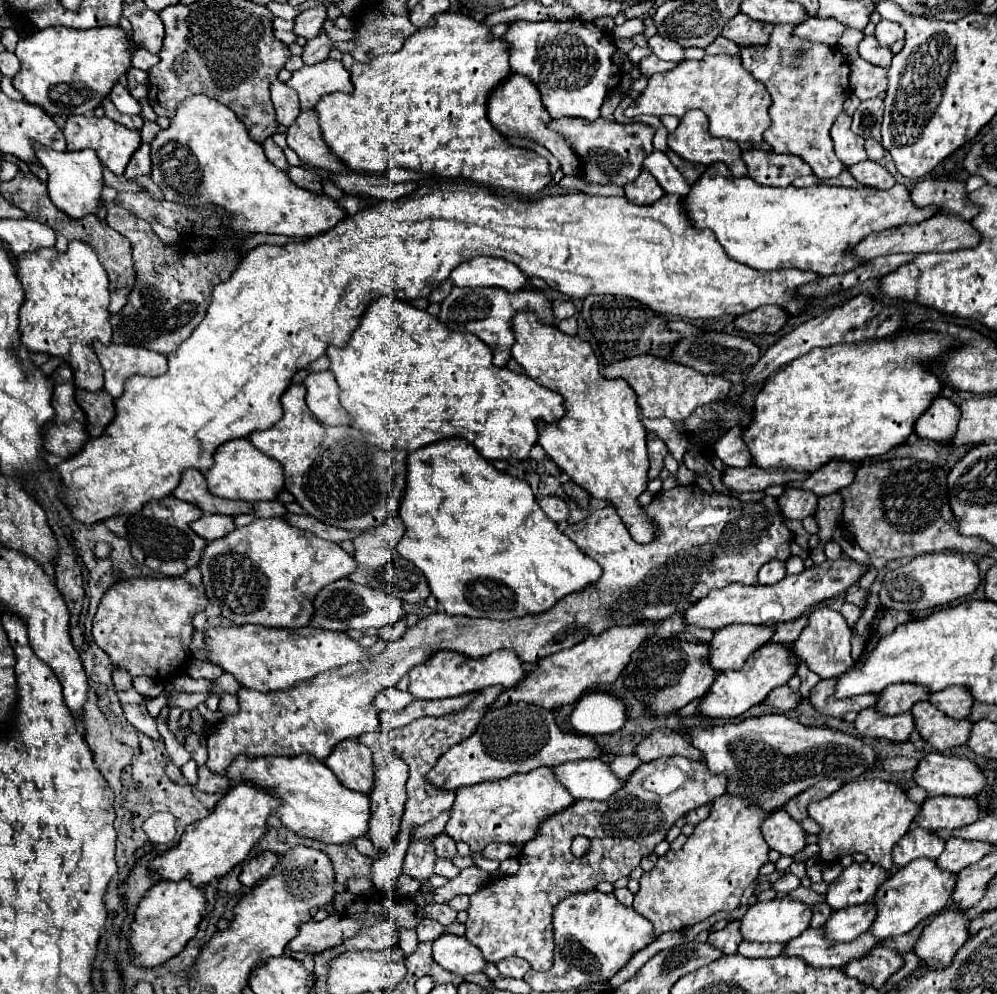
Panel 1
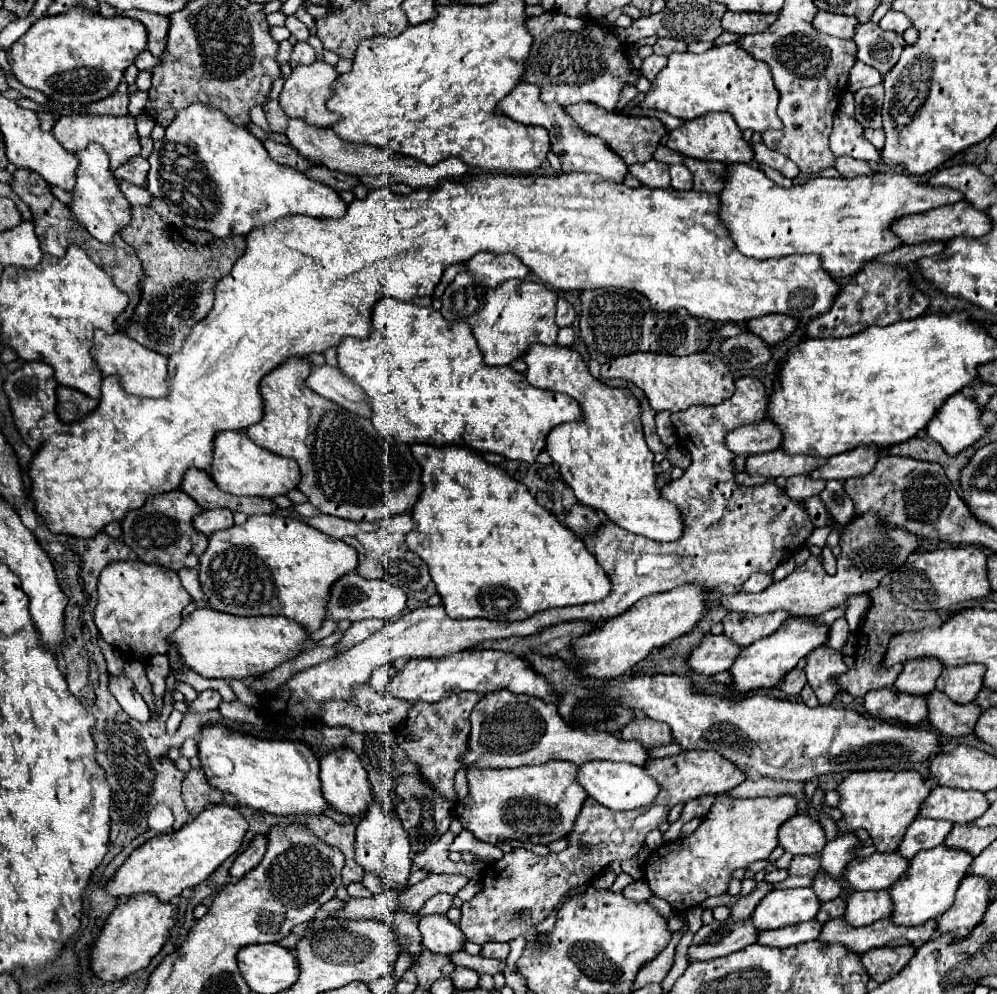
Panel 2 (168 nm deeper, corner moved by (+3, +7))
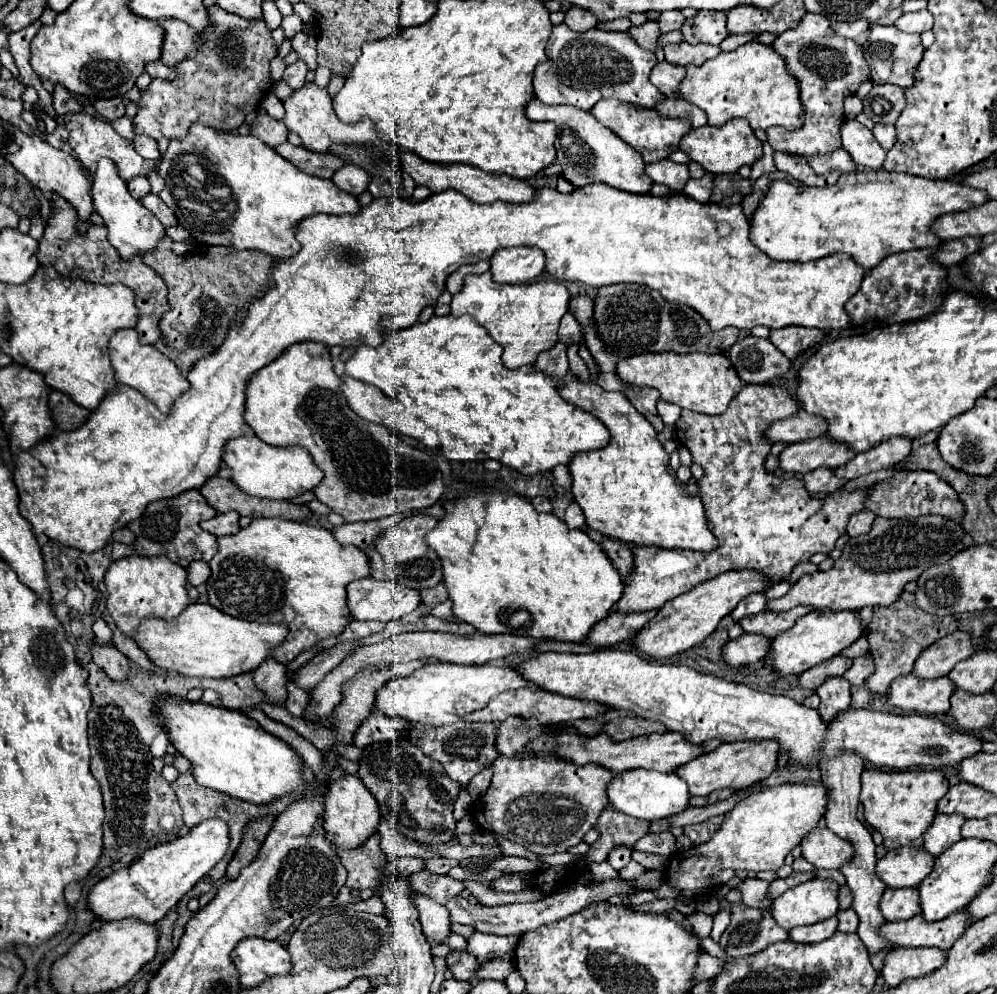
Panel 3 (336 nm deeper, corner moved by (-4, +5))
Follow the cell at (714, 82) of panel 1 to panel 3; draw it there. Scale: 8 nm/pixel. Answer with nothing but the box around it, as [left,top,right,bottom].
[681,40,803,130]

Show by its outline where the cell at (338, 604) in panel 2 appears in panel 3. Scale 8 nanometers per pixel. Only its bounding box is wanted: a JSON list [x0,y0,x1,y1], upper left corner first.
[347,578,419,620]

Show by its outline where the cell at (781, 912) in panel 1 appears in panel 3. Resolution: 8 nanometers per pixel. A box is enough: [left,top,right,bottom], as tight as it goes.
[773,878,839,930]

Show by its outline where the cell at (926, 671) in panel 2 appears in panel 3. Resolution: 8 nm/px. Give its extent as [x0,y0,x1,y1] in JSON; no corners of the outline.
[913,630,975,680]

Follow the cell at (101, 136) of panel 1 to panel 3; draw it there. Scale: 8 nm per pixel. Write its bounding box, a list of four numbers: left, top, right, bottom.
[67,114,157,180]

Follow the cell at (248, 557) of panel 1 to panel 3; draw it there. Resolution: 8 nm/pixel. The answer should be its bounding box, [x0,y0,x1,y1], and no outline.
[209,518,371,664]

